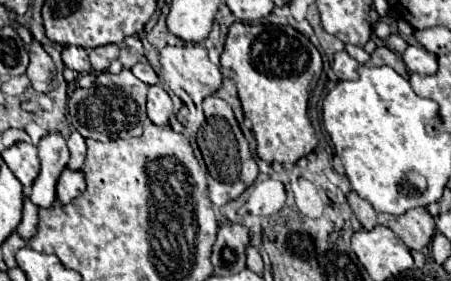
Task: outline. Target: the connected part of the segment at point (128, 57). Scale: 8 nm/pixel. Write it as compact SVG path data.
M127 36L119 44L119 48L121 48L119 60L121 60L123 68L131 68L135 62L139 62L143 58L143 44L141 44L141 40L137 36Z

